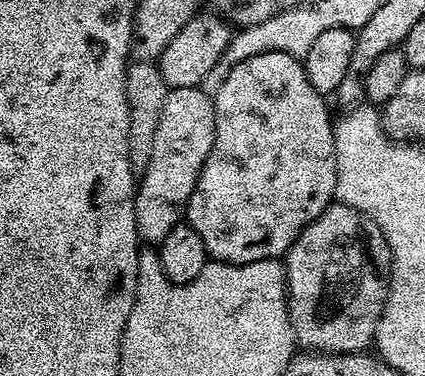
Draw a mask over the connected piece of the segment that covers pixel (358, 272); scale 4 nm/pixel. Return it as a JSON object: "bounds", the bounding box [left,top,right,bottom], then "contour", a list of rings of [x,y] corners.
{"bounds":[285,203,391,354],"contour":[[[336,203],[320,220],[314,220],[299,235],[299,241],[285,257],[287,298],[296,341],[319,354],[346,354],[368,351],[375,344],[379,323],[391,293],[391,248],[385,234],[369,216]]]}

